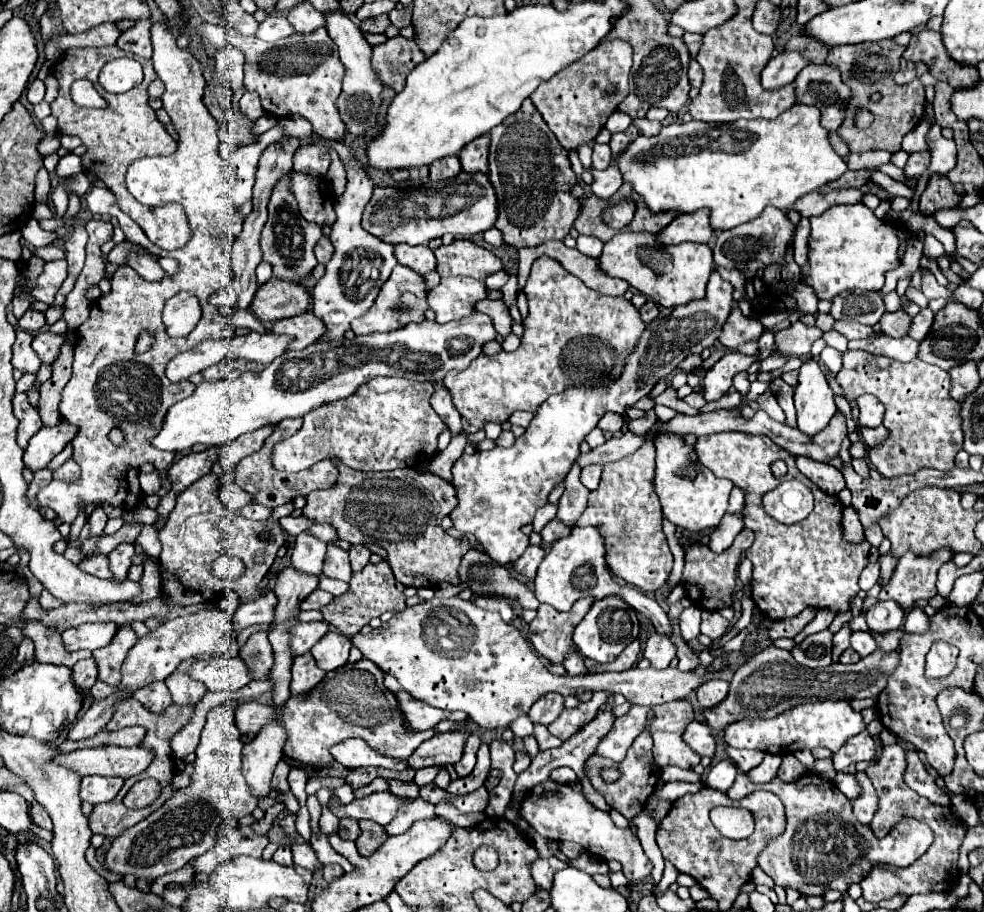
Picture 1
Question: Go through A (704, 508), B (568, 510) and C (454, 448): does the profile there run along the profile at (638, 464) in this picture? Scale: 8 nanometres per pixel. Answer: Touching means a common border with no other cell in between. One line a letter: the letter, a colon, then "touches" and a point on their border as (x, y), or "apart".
A: touches (653, 478)
B: touches (585, 510)
C: apart

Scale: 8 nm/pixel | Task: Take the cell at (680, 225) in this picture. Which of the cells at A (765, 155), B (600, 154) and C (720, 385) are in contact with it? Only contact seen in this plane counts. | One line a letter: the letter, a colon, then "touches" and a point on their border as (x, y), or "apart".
A: touches (697, 210)
B: apart
C: apart

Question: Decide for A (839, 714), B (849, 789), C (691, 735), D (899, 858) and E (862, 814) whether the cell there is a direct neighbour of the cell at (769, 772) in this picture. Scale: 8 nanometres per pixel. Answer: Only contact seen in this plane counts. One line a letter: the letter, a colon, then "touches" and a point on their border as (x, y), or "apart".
A: touches (773, 754)
B: apart
C: apart
D: touches (759, 783)
E: apart

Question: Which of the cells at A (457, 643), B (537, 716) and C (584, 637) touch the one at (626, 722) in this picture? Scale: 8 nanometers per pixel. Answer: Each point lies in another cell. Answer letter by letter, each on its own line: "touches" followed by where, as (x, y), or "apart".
A: touches (642, 704)
B: apart
C: apart

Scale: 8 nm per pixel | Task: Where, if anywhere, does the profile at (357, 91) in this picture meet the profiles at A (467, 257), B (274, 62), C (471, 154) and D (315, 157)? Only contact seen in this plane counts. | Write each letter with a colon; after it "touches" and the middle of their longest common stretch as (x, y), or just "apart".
A: apart
B: touches (342, 79)
C: apart
D: apart

